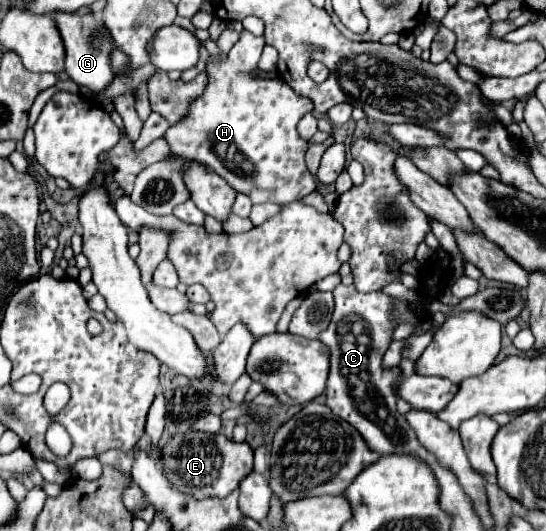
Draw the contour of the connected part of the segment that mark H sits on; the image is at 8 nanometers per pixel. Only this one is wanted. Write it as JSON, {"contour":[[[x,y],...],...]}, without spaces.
{"contour":[[[249,31],[241,33],[241,39],[233,49],[227,53],[227,59],[221,61],[219,57],[213,57],[211,63],[207,63],[207,73],[211,77],[209,89],[197,101],[193,101],[189,109],[189,117],[181,121],[181,125],[173,125],[165,133],[165,141],[169,143],[171,151],[177,155],[201,159],[209,169],[213,169],[217,175],[221,175],[235,191],[249,195],[253,203],[289,203],[303,199],[305,195],[313,193],[317,189],[317,179],[309,173],[305,165],[305,151],[307,141],[303,141],[297,133],[299,119],[313,109],[313,103],[307,97],[297,95],[285,81],[281,79],[253,79],[251,71],[257,69],[257,61],[261,57],[261,51],[265,47],[265,37],[255,37]]]}

